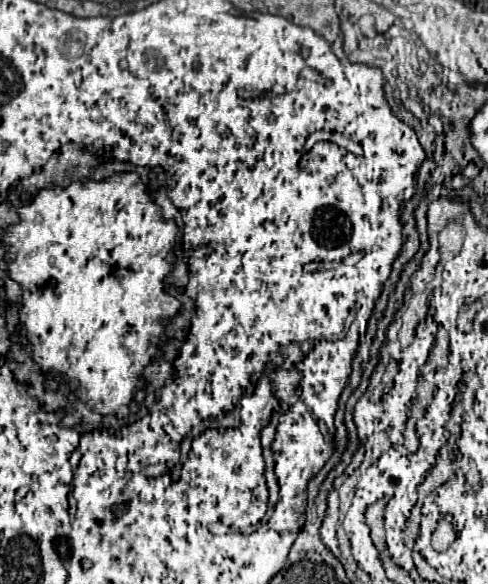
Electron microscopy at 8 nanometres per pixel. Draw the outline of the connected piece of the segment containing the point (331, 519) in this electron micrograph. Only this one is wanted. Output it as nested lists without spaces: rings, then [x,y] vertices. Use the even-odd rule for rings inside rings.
[[[330,503],[330,509],[328,509],[328,513],[326,513],[326,519],[324,519],[324,525],[322,525],[322,529],[320,529],[320,535],[322,535],[322,539],[324,539],[324,543],[330,547],[330,551],[334,553],[334,555],[340,555],[342,551],[340,551],[340,547],[338,547],[338,537],[336,537],[336,527],[338,527],[338,521],[340,521],[340,509],[334,505],[334,503]]]

